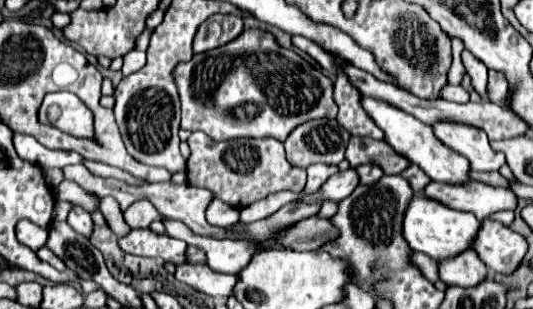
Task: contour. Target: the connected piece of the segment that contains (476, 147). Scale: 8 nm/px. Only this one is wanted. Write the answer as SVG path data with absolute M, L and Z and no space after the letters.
M438 121L432 129L444 145L470 161L472 171L498 171L504 165L504 153L490 147L490 141L482 129L454 121Z

